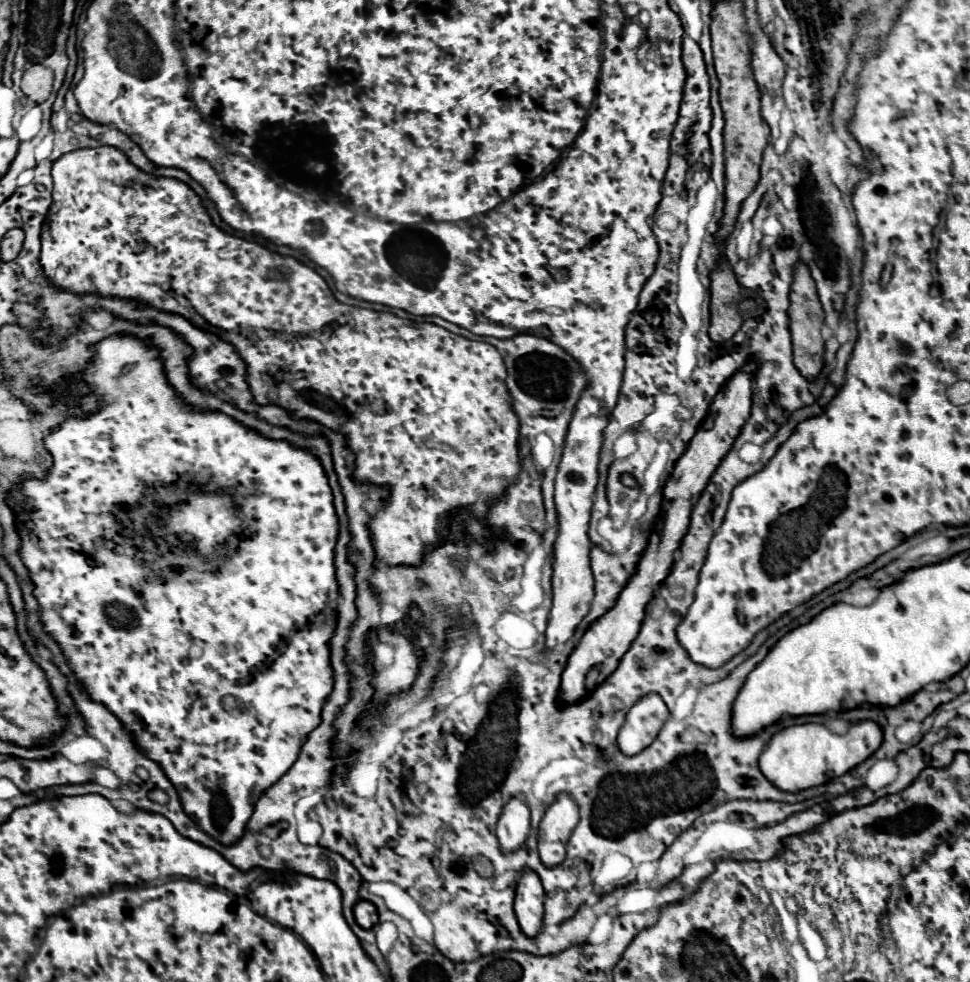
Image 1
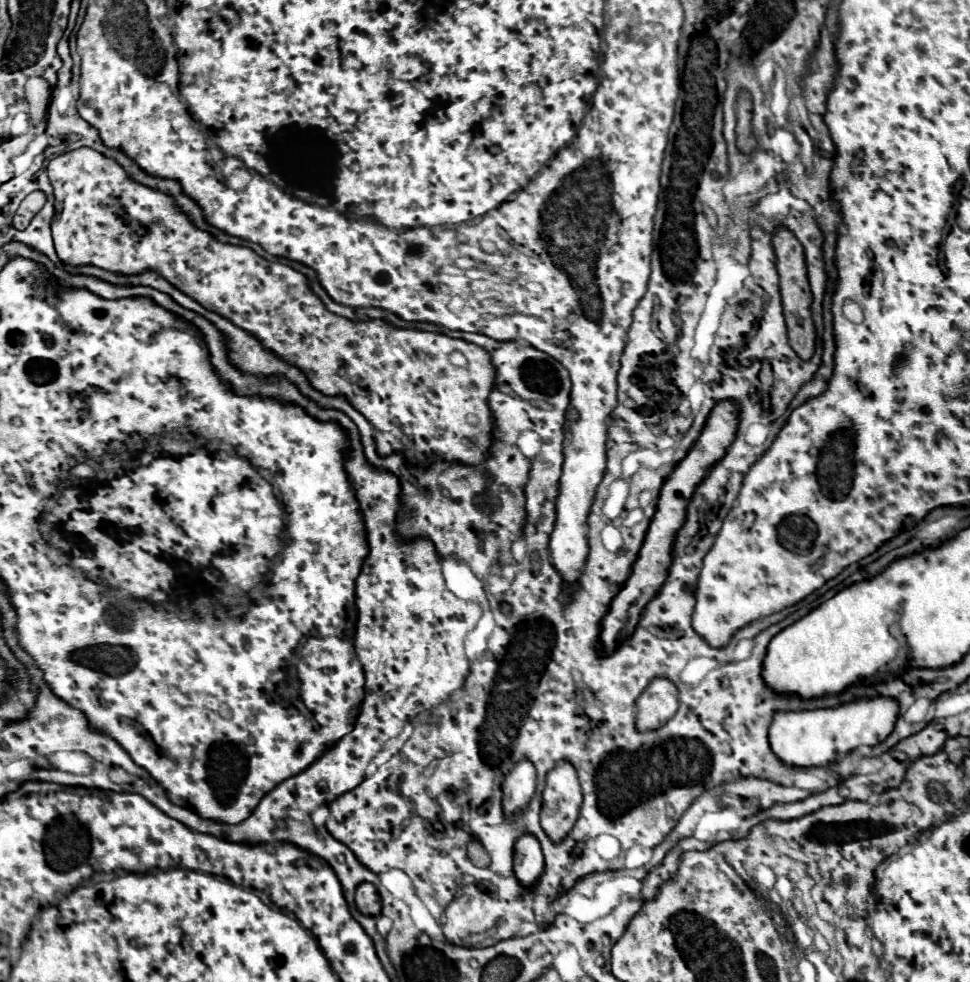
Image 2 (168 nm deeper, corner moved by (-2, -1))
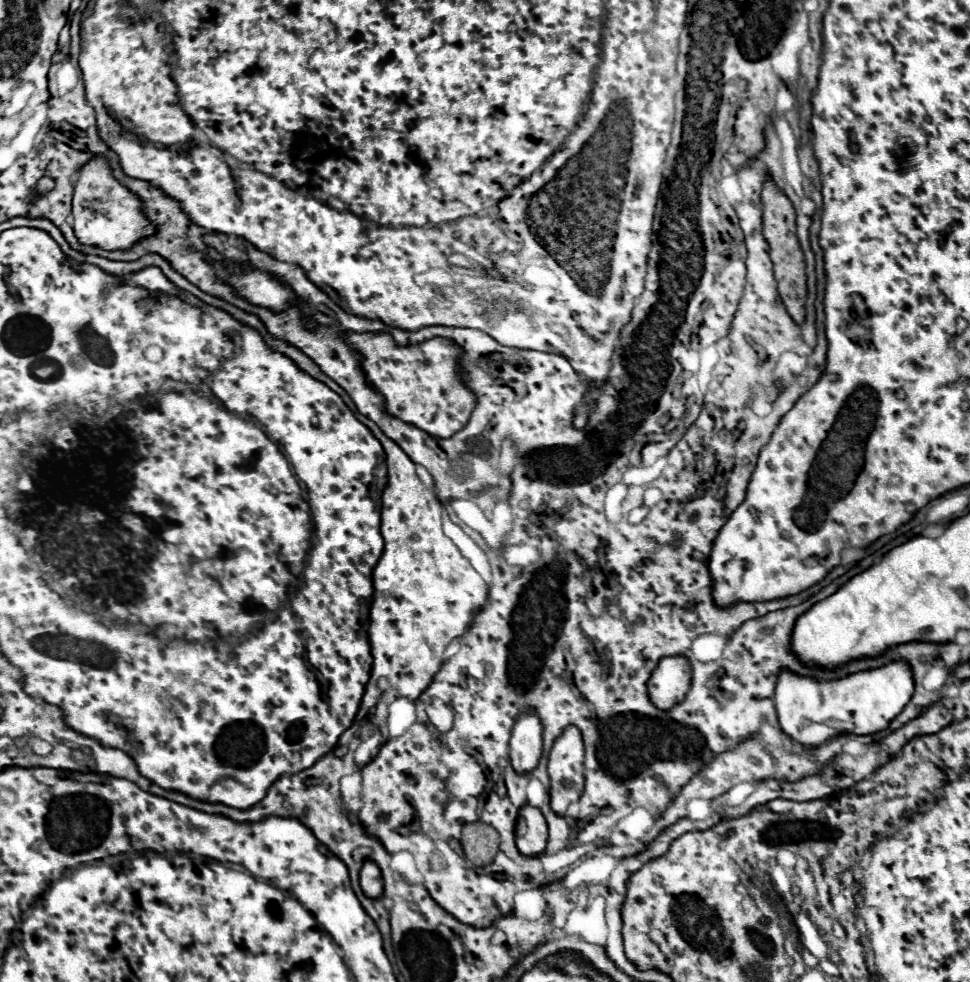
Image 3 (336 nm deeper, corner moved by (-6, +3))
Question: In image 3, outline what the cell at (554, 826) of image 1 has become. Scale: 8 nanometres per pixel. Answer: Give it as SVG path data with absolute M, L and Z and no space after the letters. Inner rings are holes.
M570 724L554 740L550 758L550 806L556 814L566 814L570 802L578 802L584 792L584 742L582 732Z

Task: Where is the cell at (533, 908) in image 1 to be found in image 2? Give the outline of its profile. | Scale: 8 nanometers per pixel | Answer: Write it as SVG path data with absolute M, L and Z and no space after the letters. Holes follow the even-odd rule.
M520 836L514 852L514 874L524 888L534 888L544 872L544 856L534 836Z

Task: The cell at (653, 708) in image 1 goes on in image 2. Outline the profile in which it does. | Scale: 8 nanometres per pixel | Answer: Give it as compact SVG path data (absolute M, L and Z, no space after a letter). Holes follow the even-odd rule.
M656 678L636 700L636 730L650 732L664 726L678 710L678 690L670 680Z

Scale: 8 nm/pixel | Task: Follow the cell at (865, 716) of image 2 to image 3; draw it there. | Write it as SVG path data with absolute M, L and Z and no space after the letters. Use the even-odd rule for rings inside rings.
M894 660L886 666L862 670L836 680L816 680L782 670L776 682L776 712L780 728L804 746L820 746L838 734L874 734L904 710L914 694L914 678L906 660Z

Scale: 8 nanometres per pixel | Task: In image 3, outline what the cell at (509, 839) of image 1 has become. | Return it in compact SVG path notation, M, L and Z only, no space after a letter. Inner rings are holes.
M520 712L510 738L510 760L516 772L536 768L542 754L542 724L534 712Z

